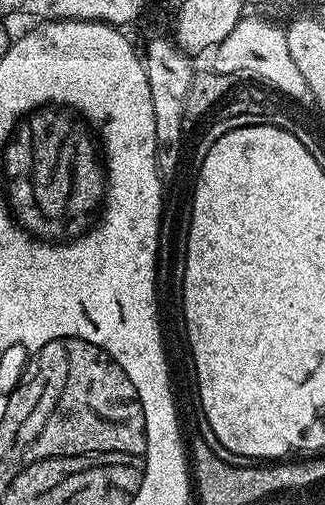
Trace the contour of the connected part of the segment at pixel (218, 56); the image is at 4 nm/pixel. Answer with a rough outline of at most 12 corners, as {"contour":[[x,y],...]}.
{"contour":[[242,16],[212,72],[301,94],[285,29]]}

